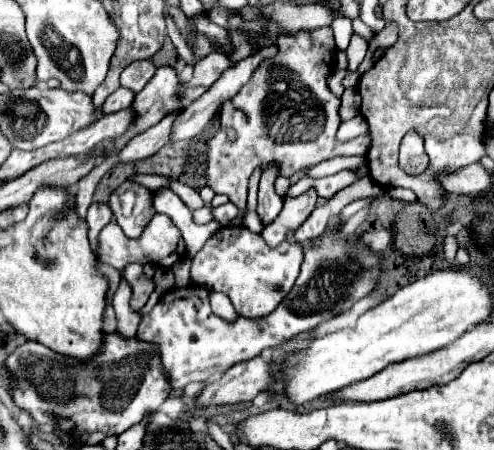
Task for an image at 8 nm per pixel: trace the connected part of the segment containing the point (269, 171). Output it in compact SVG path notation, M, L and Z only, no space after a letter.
M277 162L269 164L261 174L257 212L259 212L259 216L263 218L265 224L275 220L279 216L281 208L283 208L283 198L275 192L275 178L277 176L279 176L279 164Z

